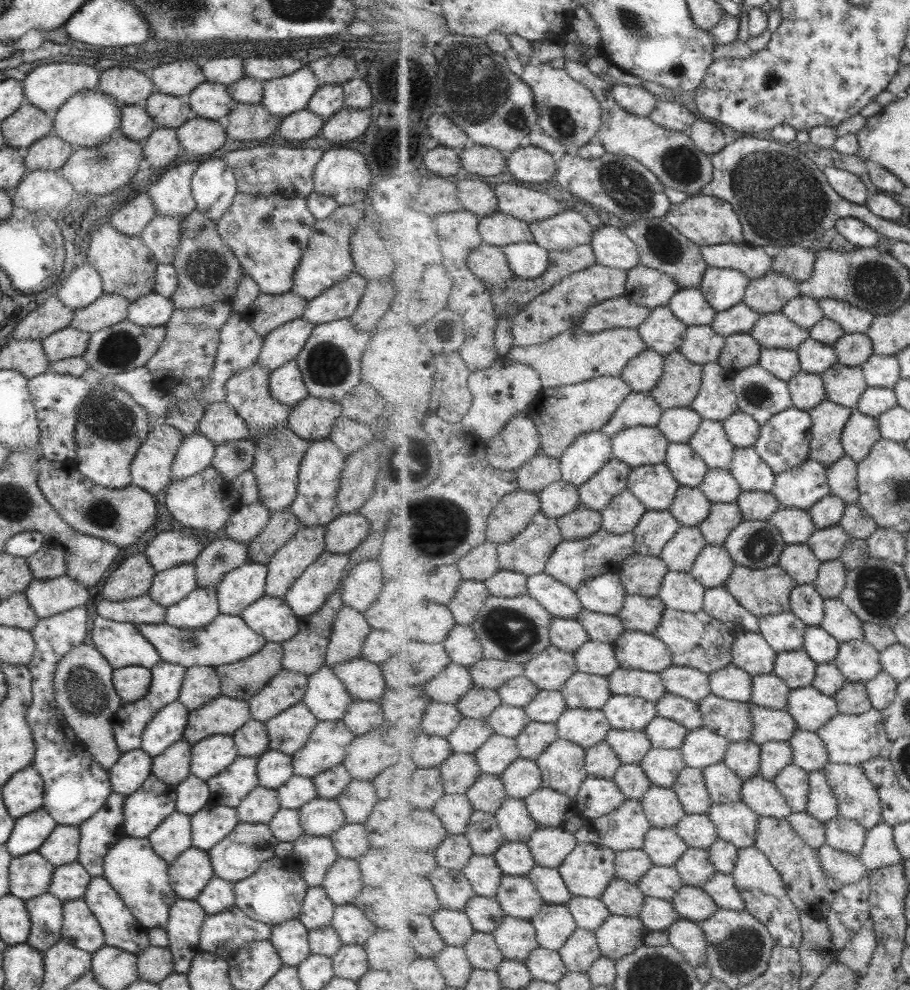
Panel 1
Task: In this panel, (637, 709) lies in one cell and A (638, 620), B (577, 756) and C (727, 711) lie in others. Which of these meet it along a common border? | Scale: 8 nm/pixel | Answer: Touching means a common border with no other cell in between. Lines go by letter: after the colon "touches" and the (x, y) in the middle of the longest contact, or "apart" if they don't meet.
A: apart
B: apart
C: apart

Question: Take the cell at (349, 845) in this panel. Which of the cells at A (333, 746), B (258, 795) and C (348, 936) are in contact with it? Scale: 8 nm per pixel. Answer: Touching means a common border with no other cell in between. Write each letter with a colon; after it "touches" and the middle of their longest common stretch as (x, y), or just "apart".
A: apart
B: apart
C: apart

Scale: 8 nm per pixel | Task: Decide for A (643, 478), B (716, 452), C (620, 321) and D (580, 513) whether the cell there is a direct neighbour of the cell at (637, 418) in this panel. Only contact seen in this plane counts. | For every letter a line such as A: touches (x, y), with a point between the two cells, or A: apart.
A: apart
B: apart
C: apart
D: apart

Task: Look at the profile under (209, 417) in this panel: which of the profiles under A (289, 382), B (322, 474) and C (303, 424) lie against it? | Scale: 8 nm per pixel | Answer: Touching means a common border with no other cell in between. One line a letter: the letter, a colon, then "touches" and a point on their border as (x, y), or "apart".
A: apart
B: apart
C: apart

